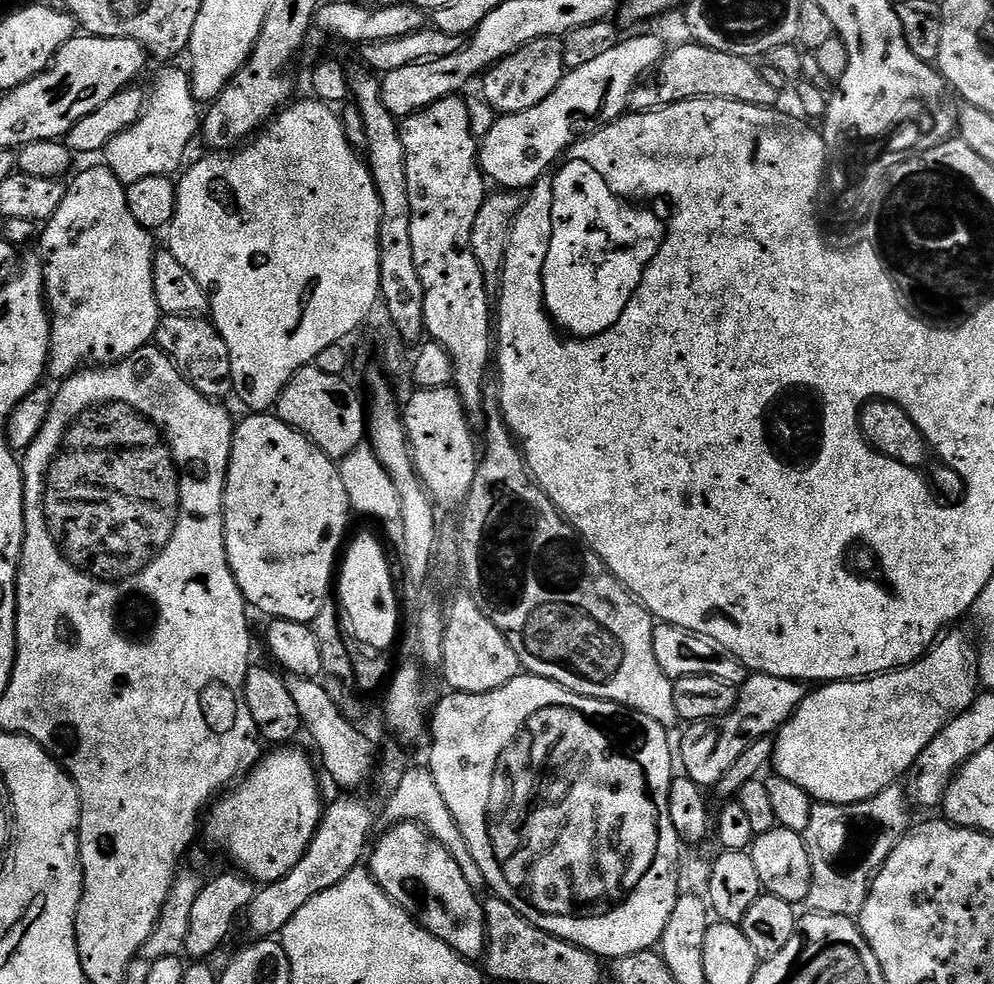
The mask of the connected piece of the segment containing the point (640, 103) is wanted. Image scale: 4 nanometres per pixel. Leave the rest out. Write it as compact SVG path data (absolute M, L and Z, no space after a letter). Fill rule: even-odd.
M695 42L687 43L678 45L673 52L671 49L664 59L656 65L651 75L637 83L636 89L632 91L628 99L628 108L632 112L650 112L678 102L703 100L705 98L709 100L737 100L738 102L753 104L759 108L771 108L777 103L775 100L778 100L778 93L774 90L774 86L766 83L762 78L760 68L757 65L752 65L755 63L749 57L722 54Z

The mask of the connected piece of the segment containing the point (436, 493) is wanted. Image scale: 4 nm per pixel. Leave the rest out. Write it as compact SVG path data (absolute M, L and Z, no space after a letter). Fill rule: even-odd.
M455 387L447 388L416 388L413 396L409 398L408 405L402 408L404 429L408 435L408 447L412 449L412 465L416 467L416 473L420 475L420 481L437 505L445 504L452 508L463 505L470 494L470 486L476 477L476 465L478 463L478 448L476 452L476 440L474 429L468 423L468 412L464 409L464 403Z

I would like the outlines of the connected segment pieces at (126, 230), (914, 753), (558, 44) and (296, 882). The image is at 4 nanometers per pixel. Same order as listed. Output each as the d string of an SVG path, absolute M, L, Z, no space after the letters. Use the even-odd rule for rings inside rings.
M107 166L100 168L88 168L85 172L77 171L71 177L72 185L69 183L64 190L62 206L54 210L54 214L43 225L38 236L38 255L44 266L44 290L46 293L46 307L50 313L52 325L52 339L48 350L48 366L46 369L49 377L53 376L56 382L63 382L70 376L76 375L85 366L111 366L118 360L124 360L130 354L134 354L139 348L149 347L156 335L156 327L160 325L162 315L158 306L158 298L154 290L154 262L156 261L157 245L152 245L153 233L144 228L138 222L134 222L134 214L130 214L128 205L128 189Z
M945 635L927 655L917 660L915 664L909 664L907 668L901 668L894 672L881 672L879 676L858 680L828 682L817 687L820 688L817 692L809 691L796 708L796 713L780 727L779 732L775 733L771 762L771 767L776 768L775 775L781 780L806 790L806 794L811 796L813 801L821 804L857 804L863 800L874 798L882 790L893 787L899 781L896 780L899 776L901 778L907 777L911 773L912 764L918 758L918 754L922 754L922 750L926 750L926 746L930 746L932 739L943 730L948 721L954 719L956 713L965 712L978 695L978 660L974 655L974 644L963 640L960 636L947 636Z
M554 36L522 46L522 50L510 54L483 73L482 99L495 113L506 116L530 110L530 106L538 106L538 102L550 98L550 94L554 94L554 90L562 82L566 71L562 58L563 49L563 39Z
M344 794L341 800L336 800L331 805L325 807L324 814L320 818L320 825L314 834L312 844L306 850L306 854L302 854L302 858L298 862L298 866L294 866L294 870L290 870L288 876L282 877L280 880L271 881L263 885L257 891L256 896L246 909L246 920L248 916L248 928L253 932L256 938L276 938L283 933L286 922L290 922L290 918L294 918L294 914L298 914L298 910L302 910L302 906L306 906L306 902L310 902L310 898L314 898L318 894L322 894L322 890L330 890L330 886L338 886L338 882L342 882L342 878L346 878L346 874L350 874L365 859L364 847L368 844L368 835L372 832L372 808L364 800L359 800L359 795Z

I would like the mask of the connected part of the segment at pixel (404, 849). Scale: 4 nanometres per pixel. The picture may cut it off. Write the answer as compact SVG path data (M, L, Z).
M400 822L395 825L396 829L392 832L392 848L378 848L373 854L371 851L368 868L372 873L372 876L378 882L379 886L400 908L406 910L413 919L416 919L420 925L423 926L430 934L434 934L440 941L445 942L452 950L458 953L466 960L473 962L479 961L485 952L485 946L488 944L488 935L486 934L486 922L485 922L485 910L481 897L477 894L477 891L469 884L468 876L462 874L462 868L458 865L458 862L454 861L453 855L446 850L446 846L442 846L442 842L438 842L431 834L422 827L421 824L414 824L411 822Z

